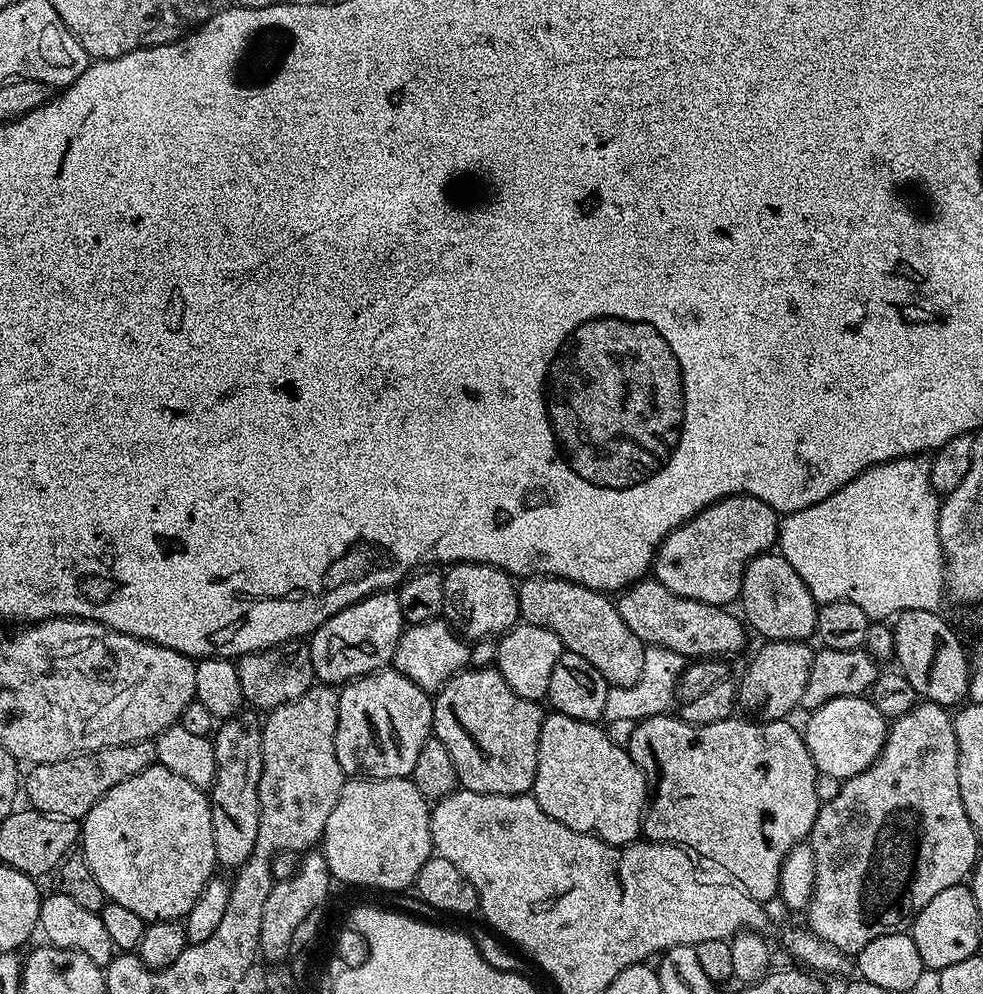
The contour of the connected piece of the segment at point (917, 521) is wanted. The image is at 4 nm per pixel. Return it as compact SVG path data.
M923 455L903 456L901 460L873 464L865 472L858 474L858 478L846 482L846 486L842 486L842 490L834 490L834 494L830 494L830 498L822 498L822 502L818 502L814 506L806 506L806 510L787 513L780 522L778 551L781 556L786 558L786 562L790 562L790 566L794 566L794 570L798 570L798 578L802 578L802 582L806 582L806 586L812 597L816 599L817 605L838 602L839 600L854 602L854 606L862 606L862 610L872 622L887 621L889 618L899 616L901 612L906 610L935 612L941 607L939 605L940 599L945 599L946 596L944 552L940 548L940 539L936 536L941 503L941 497L932 485L932 470L929 461Z

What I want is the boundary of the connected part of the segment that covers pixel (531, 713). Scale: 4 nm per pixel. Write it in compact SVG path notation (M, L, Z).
M469 666L456 676L450 677L447 682L435 693L432 701L432 731L435 739L442 742L442 746L446 746L446 750L450 750L450 758L454 758L454 770L460 788L465 788L471 792L478 794L502 794L503 796L522 796L531 793L534 786L534 778L538 770L538 742L540 741L540 731L542 730L542 722L546 715L545 709L540 709L541 705L534 700L526 698L518 698L518 694L514 694L514 690L510 690L510 686L506 686L506 678L502 678L502 674L497 672L495 667L475 668Z

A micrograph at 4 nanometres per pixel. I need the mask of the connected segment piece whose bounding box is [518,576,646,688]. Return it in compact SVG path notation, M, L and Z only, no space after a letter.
M529 576L521 579L518 584L520 593L520 620L534 626L546 626L546 630L554 630L567 651L578 654L578 658L586 658L602 678L613 688L629 688L642 678L644 669L645 644L638 634L622 622L622 614L618 614L615 603L605 593L595 592L592 588L582 586L573 580L561 580L559 576Z

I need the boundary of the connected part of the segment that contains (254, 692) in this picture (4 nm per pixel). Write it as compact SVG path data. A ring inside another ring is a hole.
M303 639L287 640L273 648L261 652L251 652L235 661L238 670L238 683L242 686L245 705L253 709L271 710L302 698L306 690L317 683L314 662L310 662L310 646Z

